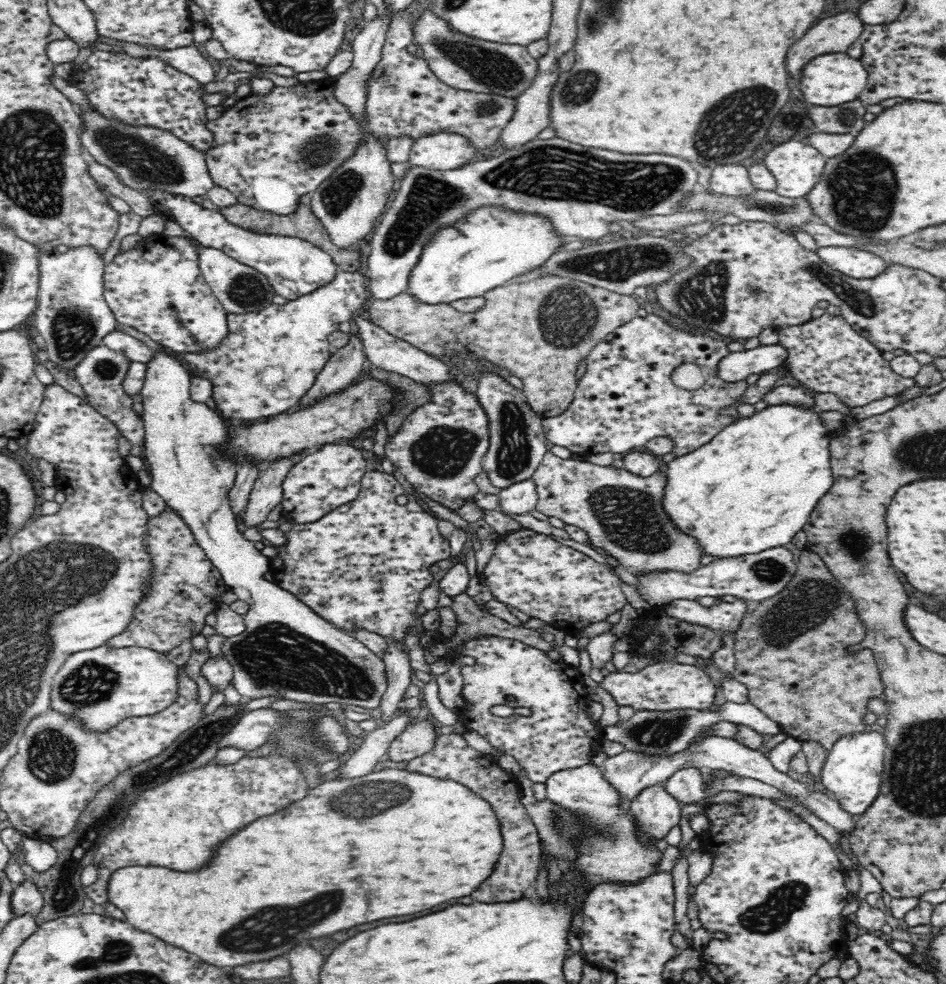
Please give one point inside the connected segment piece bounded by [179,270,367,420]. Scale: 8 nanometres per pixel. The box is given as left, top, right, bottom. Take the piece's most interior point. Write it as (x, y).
(270, 359)

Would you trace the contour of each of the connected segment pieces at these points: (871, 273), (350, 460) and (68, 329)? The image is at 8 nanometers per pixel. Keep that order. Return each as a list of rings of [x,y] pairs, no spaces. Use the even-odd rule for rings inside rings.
[[[823,246],[818,247],[815,253],[833,270],[856,279],[872,278],[888,270],[888,264],[880,256],[866,249]]]
[[[348,443],[324,445],[320,450],[305,454],[284,478],[283,518],[293,518],[295,523],[300,524],[320,520],[325,514],[359,496],[361,480],[366,473],[362,452]]]
[[[92,245],[75,246],[63,253],[39,254],[39,290],[34,311],[34,326],[46,343],[46,356],[62,372],[72,373],[76,364],[120,326],[103,297],[107,266]]]

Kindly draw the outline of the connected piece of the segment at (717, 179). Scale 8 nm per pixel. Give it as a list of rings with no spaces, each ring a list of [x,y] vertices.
[[[720,164],[711,171],[708,184],[717,194],[726,194],[729,198],[748,198],[756,186],[750,182],[748,168],[738,164]]]

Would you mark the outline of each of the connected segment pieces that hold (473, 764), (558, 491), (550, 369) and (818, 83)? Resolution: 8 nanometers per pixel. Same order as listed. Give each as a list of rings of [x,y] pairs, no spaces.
[[[460,733],[441,734],[428,754],[406,761],[404,770],[415,771],[416,774],[430,774],[432,778],[451,778],[454,782],[462,782],[468,790],[474,790],[495,810],[496,820],[500,822],[500,834],[504,838],[504,850],[500,850],[500,862],[496,862],[496,870],[492,870],[492,878],[482,882],[476,892],[470,896],[478,902],[508,902],[520,898],[530,882],[536,880],[536,868],[540,862],[540,835],[538,829],[524,809],[520,801],[520,785],[517,777],[498,765],[498,759],[474,749]]]
[[[548,451],[531,477],[538,491],[538,512],[580,528],[589,542],[616,558],[637,578],[662,572],[690,574],[703,566],[700,546],[688,538],[688,533],[680,534],[664,513],[664,484],[668,482],[664,464],[649,477],[641,477],[624,467],[562,459]]]
[[[548,273],[524,281],[507,283],[484,294],[484,305],[472,314],[462,314],[451,304],[430,305],[416,301],[412,293],[404,291],[387,301],[374,300],[368,308],[370,321],[387,333],[409,342],[412,346],[435,354],[470,354],[474,360],[490,360],[492,364],[512,370],[522,380],[521,391],[530,408],[542,418],[562,414],[573,402],[577,389],[576,366],[582,358],[602,342],[615,328],[636,317],[642,304],[636,296],[623,296],[608,289],[596,288],[584,281]]]
[[[820,54],[804,66],[804,74],[800,76],[800,90],[804,100],[816,106],[842,105],[858,98],[861,90],[867,85],[867,70],[864,70],[860,59],[849,54]]]

